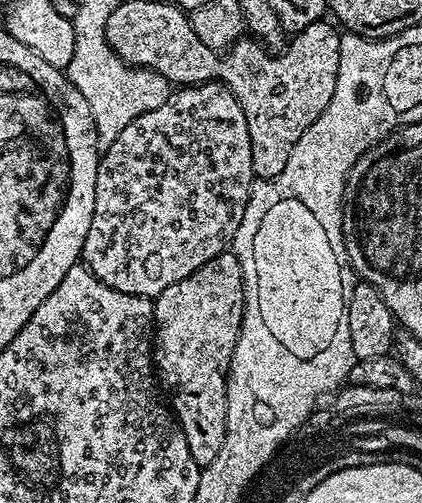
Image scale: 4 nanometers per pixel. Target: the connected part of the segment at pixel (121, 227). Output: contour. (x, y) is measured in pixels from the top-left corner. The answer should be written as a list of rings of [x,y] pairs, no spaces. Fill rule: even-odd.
[[[220,81],[180,86],[178,89],[172,90],[165,105],[157,105],[157,109],[153,109],[149,113],[141,113],[141,117],[137,117],[137,121],[129,121],[129,125],[125,125],[125,129],[121,129],[121,133],[116,139],[106,144],[97,169],[93,221],[89,225],[89,233],[85,237],[82,262],[102,283],[121,293],[158,297],[162,291],[169,289],[169,285],[189,277],[201,265],[205,265],[213,257],[228,250],[229,244],[234,240],[237,229],[241,225],[241,217],[245,217],[245,205],[251,196],[251,184],[255,178],[249,125],[245,121],[245,113],[241,109],[241,105],[231,89]]]

